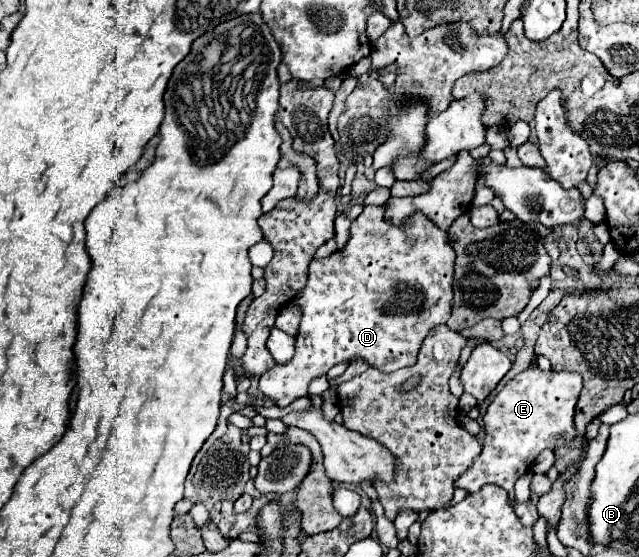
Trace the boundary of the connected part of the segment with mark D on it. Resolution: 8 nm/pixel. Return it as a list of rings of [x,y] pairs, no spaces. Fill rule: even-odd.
[[[385,204],[365,206],[351,224],[351,238],[345,248],[321,260],[311,258],[307,284],[295,298],[295,304],[303,312],[299,334],[295,336],[295,354],[287,364],[275,364],[259,378],[259,392],[277,406],[287,406],[297,396],[305,396],[311,380],[325,376],[329,368],[339,362],[365,360],[381,372],[395,372],[411,366],[417,360],[417,352],[427,338],[427,332],[449,320],[455,250],[451,248],[447,232],[431,224],[423,212],[415,212],[399,226],[393,226],[385,220],[385,210]]]

